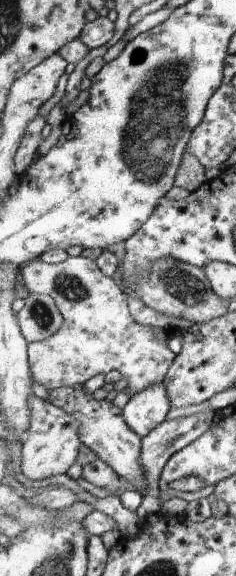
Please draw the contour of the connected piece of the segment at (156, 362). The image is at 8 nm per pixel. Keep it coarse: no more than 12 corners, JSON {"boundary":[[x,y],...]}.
{"boundary":[[73,254],[21,268],[61,330],[29,343],[47,391],[117,370],[127,392],[163,382],[176,355],[129,295]]}

